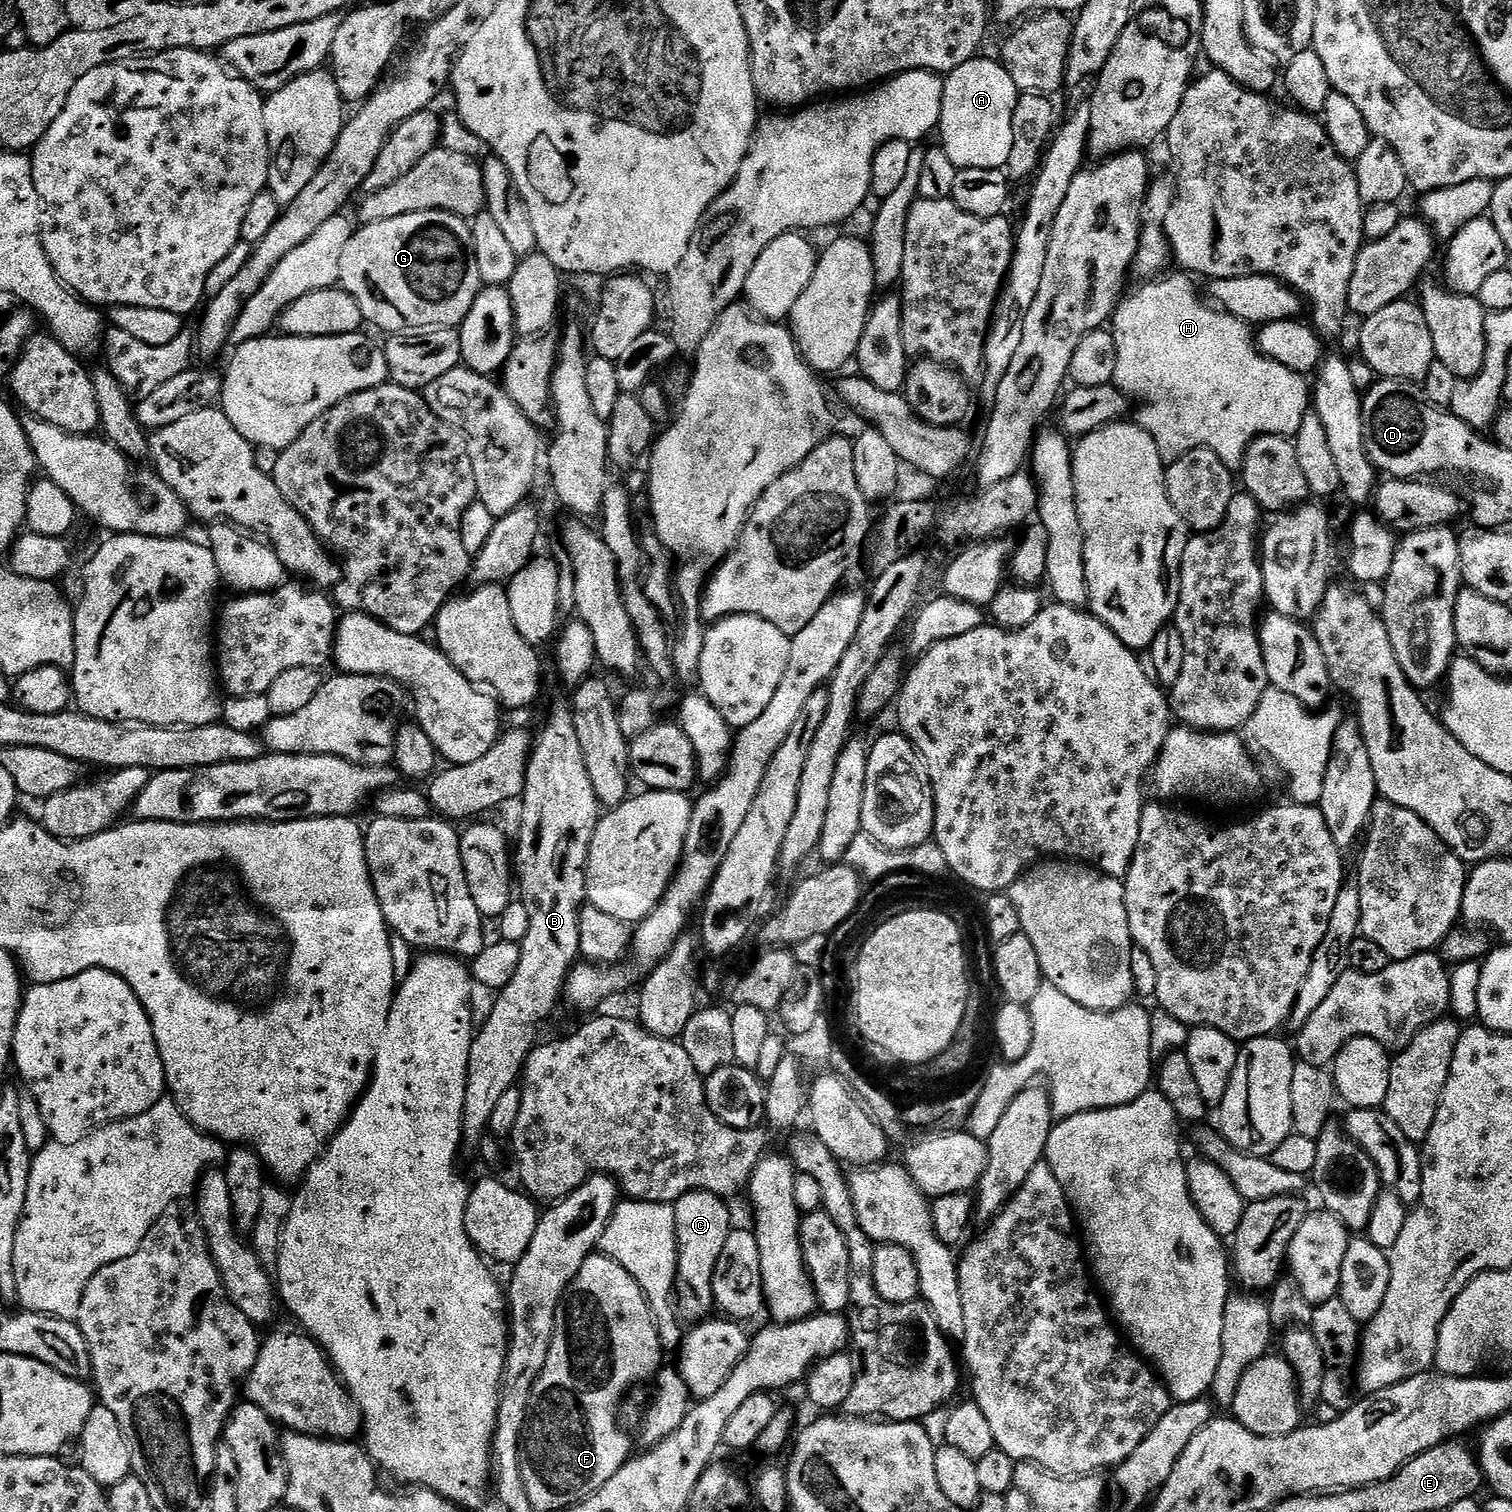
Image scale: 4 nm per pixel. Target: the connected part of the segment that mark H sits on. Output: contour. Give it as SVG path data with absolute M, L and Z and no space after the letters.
M1168 275L1141 283L1141 288L1129 291L1116 305L1110 321L1118 346L1118 366L1112 383L1135 408L1137 404L1135 423L1154 438L1165 465L1195 448L1208 448L1231 470L1243 469L1248 447L1257 436L1295 437L1302 418L1310 411L1309 381L1307 384L1303 375L1262 355L1253 329L1244 321L1215 307L1207 308L1192 285L1191 275Z

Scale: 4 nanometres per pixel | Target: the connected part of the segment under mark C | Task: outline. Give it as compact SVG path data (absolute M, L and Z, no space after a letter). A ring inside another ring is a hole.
M688 1192L674 1205L678 1242L674 1307L681 1321L704 1322L713 1315L714 1270L718 1262L718 1254L722 1254L722 1246L726 1246L728 1235L734 1231L732 1212L724 1204L727 1203L712 1192Z

